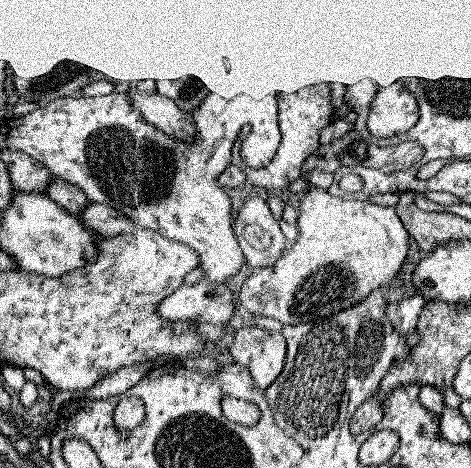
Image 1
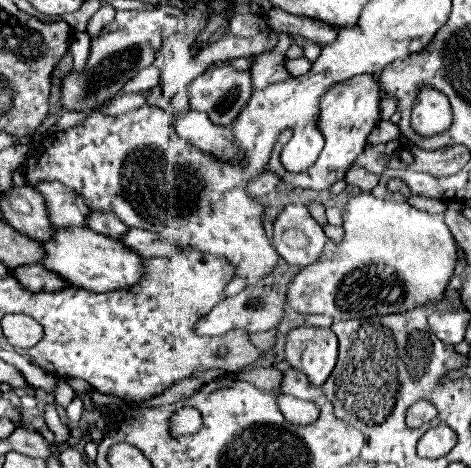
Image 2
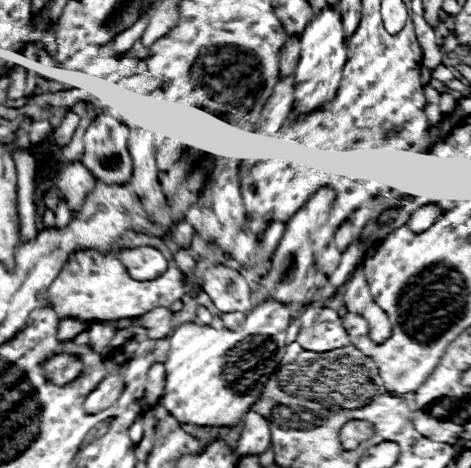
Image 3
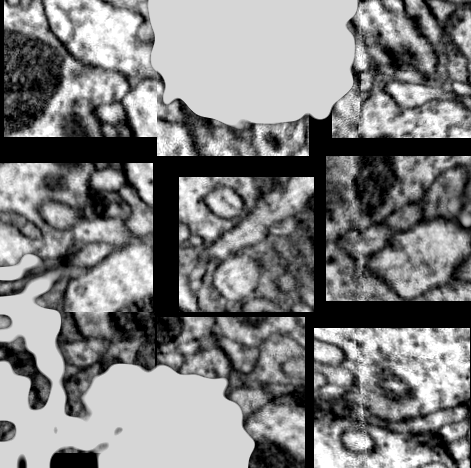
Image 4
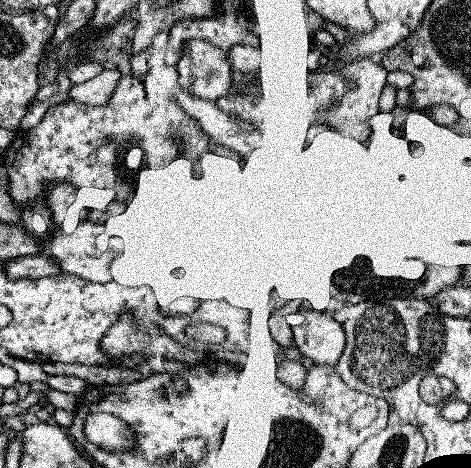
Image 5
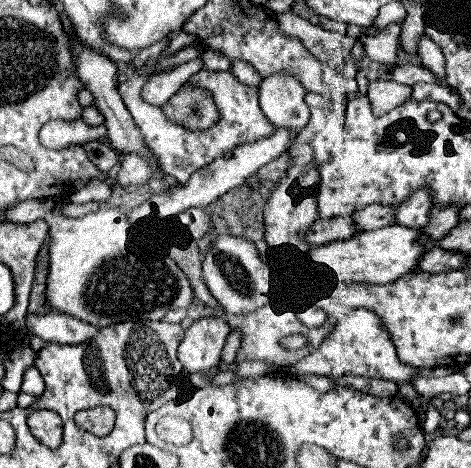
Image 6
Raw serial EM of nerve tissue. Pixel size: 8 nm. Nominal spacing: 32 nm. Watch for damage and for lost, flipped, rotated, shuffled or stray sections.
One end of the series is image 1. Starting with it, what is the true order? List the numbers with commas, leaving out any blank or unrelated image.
1, 2, 3, 4, 5, 6

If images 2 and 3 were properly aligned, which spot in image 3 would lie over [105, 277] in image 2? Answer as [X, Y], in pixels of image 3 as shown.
[332, 67]

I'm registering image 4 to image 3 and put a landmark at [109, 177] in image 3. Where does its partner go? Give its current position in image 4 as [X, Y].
[259, 141]

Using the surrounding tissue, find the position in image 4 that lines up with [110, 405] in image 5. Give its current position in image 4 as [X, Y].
[424, 457]

